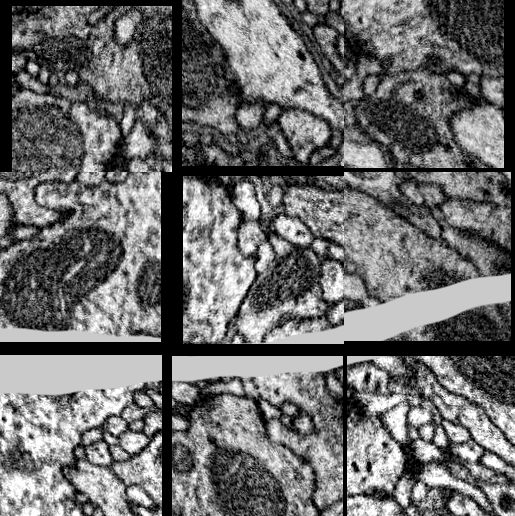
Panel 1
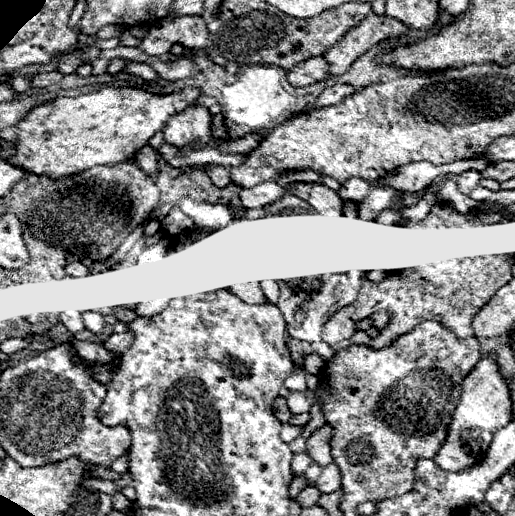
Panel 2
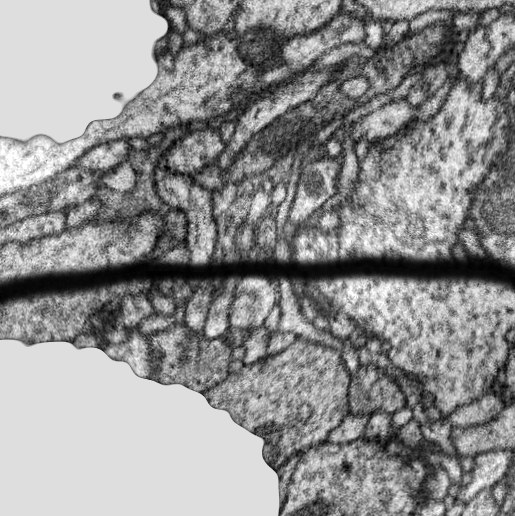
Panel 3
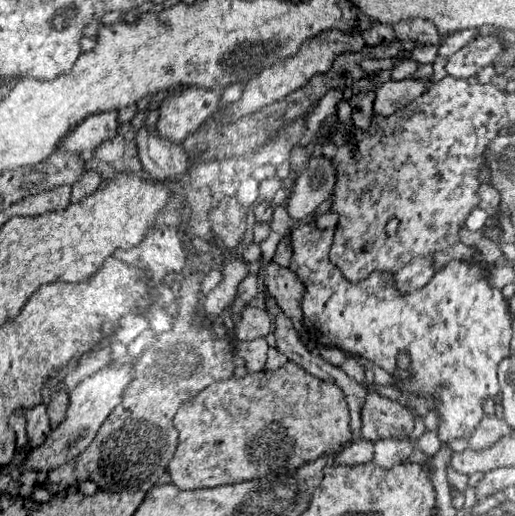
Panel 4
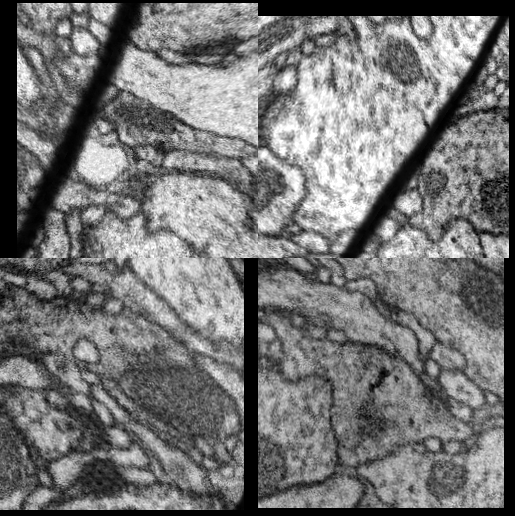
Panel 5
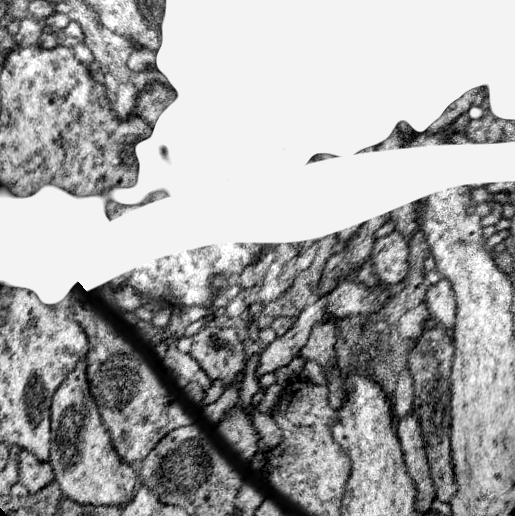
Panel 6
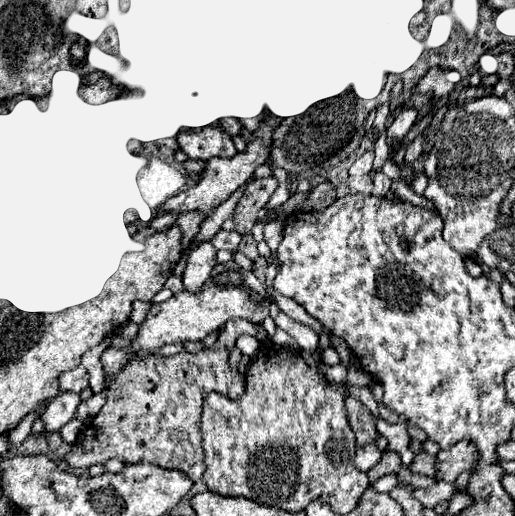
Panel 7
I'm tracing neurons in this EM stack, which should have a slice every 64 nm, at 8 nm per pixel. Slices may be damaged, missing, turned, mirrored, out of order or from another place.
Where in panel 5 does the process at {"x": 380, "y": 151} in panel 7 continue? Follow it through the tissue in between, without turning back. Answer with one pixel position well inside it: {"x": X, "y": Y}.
{"x": 10, "y": 371}

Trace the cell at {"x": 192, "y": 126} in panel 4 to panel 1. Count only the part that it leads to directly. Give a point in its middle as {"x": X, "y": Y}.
{"x": 307, "y": 133}

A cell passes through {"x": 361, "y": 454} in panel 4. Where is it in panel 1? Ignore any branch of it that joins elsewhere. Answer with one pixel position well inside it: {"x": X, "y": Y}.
{"x": 131, "y": 442}

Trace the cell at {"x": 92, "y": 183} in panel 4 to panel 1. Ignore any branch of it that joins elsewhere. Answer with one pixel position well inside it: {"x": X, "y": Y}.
{"x": 421, "y": 194}

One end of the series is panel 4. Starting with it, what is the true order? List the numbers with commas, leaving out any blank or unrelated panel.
4, 3, 6, 5, 7, 2, 1

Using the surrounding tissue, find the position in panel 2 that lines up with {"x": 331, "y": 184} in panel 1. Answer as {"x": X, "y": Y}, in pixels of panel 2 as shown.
{"x": 242, "y": 135}

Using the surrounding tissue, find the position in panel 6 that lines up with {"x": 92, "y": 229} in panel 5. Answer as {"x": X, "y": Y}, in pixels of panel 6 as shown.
{"x": 307, "y": 375}

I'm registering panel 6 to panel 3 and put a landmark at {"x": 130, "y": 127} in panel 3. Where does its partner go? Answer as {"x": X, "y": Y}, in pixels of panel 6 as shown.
{"x": 452, "y": 279}

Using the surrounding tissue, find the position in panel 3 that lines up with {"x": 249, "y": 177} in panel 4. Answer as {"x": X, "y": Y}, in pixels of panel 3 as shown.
{"x": 256, "y": 191}

